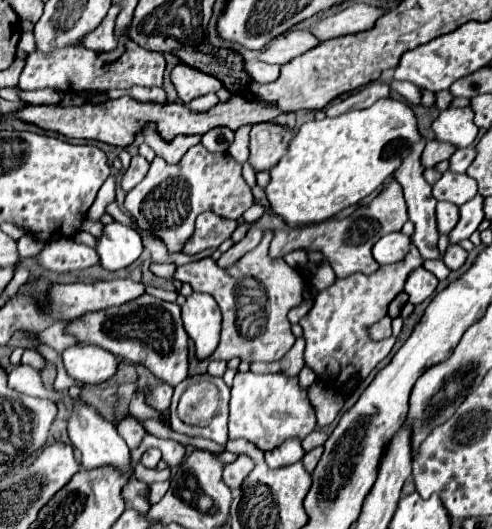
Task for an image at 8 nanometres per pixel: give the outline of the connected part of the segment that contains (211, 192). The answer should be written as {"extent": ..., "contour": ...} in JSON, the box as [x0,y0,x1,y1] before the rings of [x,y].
{"extent":[124,144,254,252],"contour":[[[196,144],[178,164],[166,164],[156,156],[146,178],[126,194],[124,208],[136,218],[138,226],[160,236],[170,252],[178,252],[192,236],[196,216],[202,214],[196,212],[196,206],[238,220],[252,204],[254,196],[242,178],[242,164],[226,152],[212,154],[202,144]]]}

